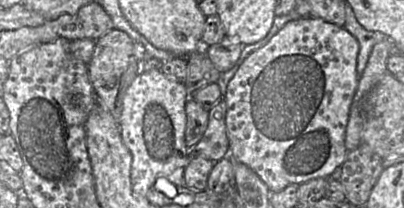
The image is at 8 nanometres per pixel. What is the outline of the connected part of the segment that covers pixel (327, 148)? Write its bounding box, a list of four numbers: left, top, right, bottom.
[225,16,359,192]

